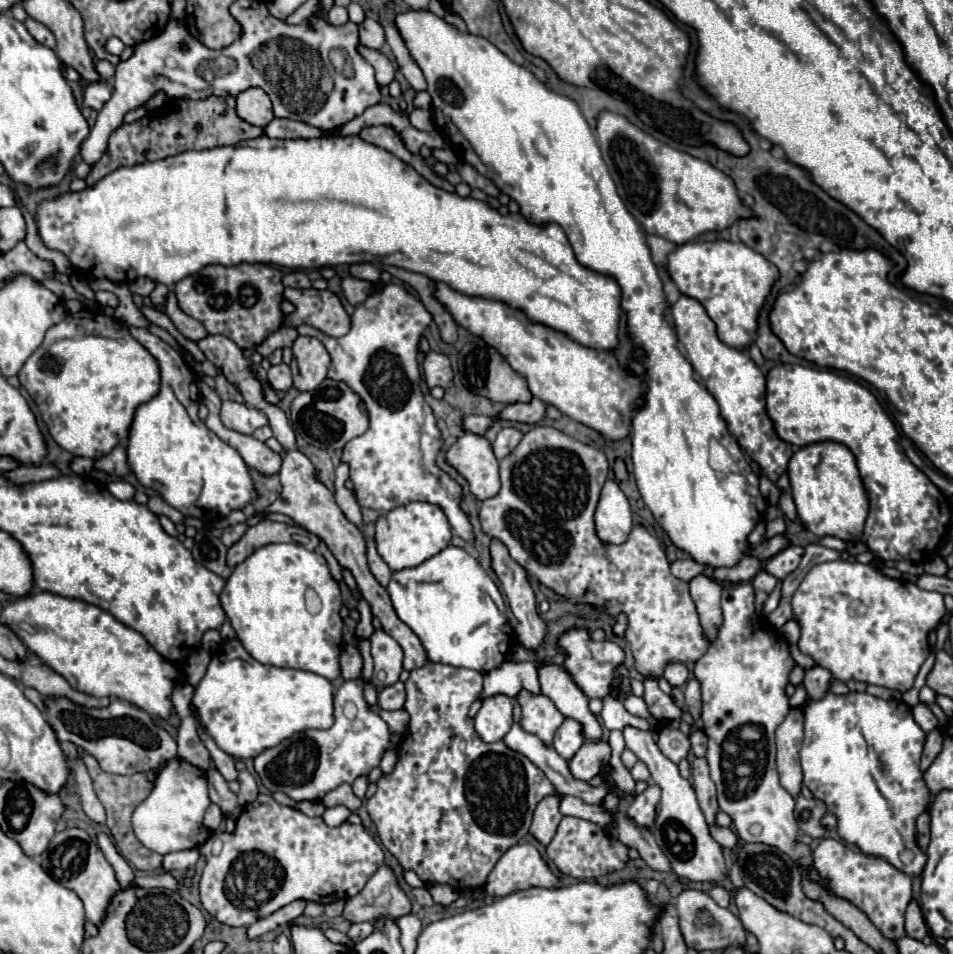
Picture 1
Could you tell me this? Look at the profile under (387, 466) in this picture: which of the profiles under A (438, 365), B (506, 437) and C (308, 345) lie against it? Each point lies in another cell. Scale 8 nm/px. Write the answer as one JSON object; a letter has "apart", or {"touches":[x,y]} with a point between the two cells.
{"A":{"touches":[422,374]},"B":"apart","C":{"touches":[324,346]}}

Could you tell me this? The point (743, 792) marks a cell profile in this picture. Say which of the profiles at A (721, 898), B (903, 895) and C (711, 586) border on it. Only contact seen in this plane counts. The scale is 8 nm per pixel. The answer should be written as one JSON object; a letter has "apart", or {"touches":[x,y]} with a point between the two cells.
{"A":"apart","B":{"touches":[811,858]},"C":{"touches":[721,613]}}

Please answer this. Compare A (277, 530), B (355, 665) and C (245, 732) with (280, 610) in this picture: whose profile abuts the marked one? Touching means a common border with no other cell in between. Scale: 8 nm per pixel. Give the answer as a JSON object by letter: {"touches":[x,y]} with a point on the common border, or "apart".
{"A":{"touches":[260,547]},"B":{"touches":[338,660]},"C":{"touches":[276,665]}}

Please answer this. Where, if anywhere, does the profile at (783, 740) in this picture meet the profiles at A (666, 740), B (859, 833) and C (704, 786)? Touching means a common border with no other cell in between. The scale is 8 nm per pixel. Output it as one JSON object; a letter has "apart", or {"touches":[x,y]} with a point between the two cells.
{"A":"apart","B":{"touches":[801,746]},"C":"apart"}

